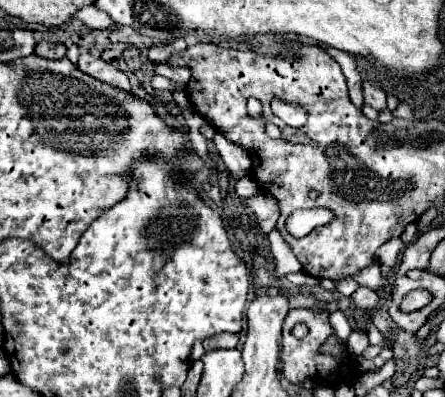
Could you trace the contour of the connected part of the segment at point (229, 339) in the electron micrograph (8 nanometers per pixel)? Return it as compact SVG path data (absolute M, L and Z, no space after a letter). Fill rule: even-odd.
M218 334L208 340L204 340L204 350L222 350L222 348L236 348L238 344L238 334Z

